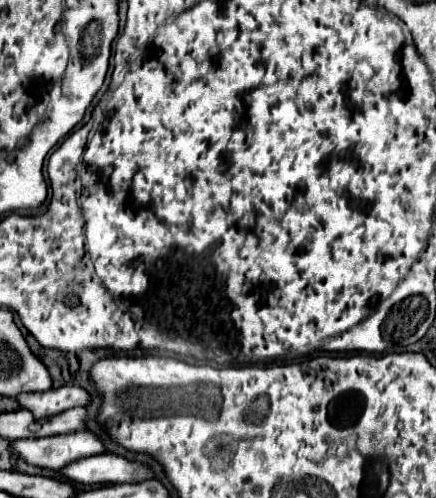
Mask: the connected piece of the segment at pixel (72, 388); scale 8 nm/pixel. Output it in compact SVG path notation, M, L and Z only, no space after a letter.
M63 385L57 389L51 387L49 391L17 395L15 401L19 403L19 407L29 409L35 417L43 417L43 415L55 415L71 407L85 407L89 403L89 395L77 385Z

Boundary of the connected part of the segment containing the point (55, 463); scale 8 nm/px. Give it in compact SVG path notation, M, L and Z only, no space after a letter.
M75 431L57 437L51 435L39 439L17 439L9 443L9 451L11 455L21 457L29 465L57 471L75 459L97 455L105 451L105 447L101 445L97 435L89 431Z

